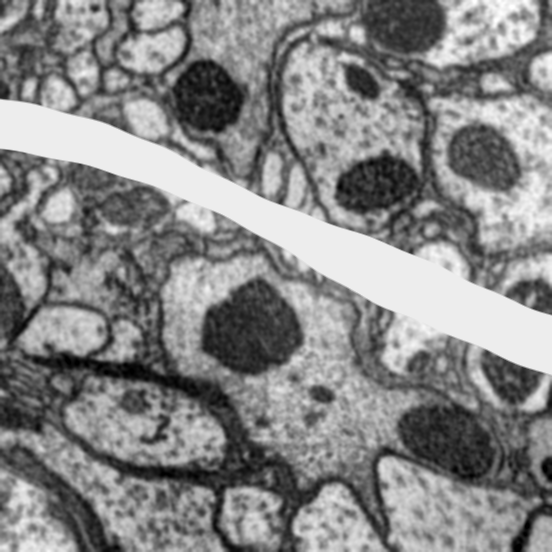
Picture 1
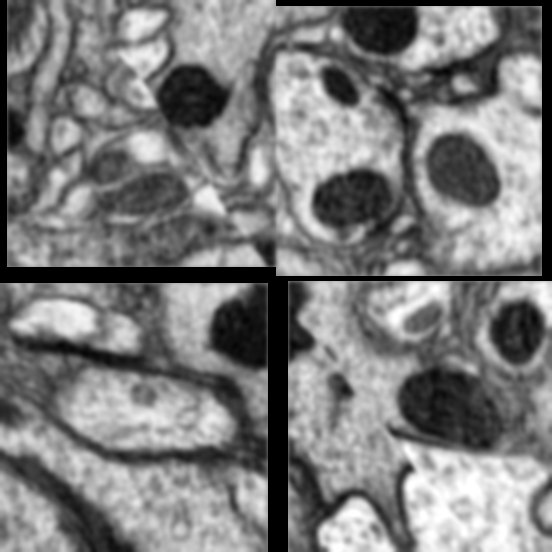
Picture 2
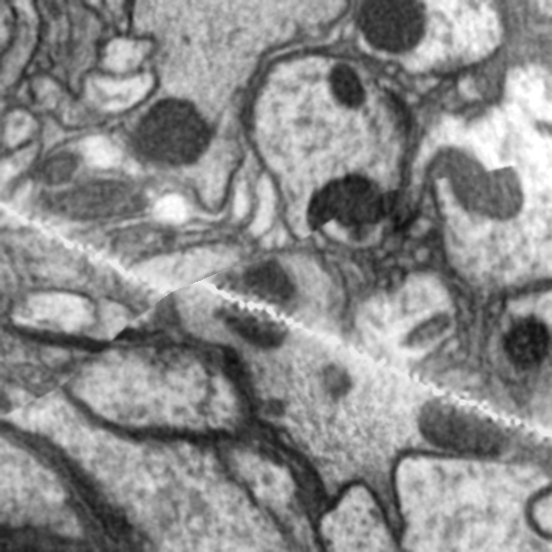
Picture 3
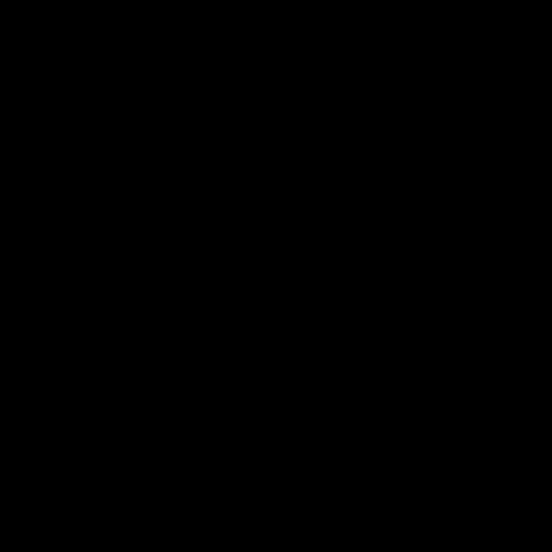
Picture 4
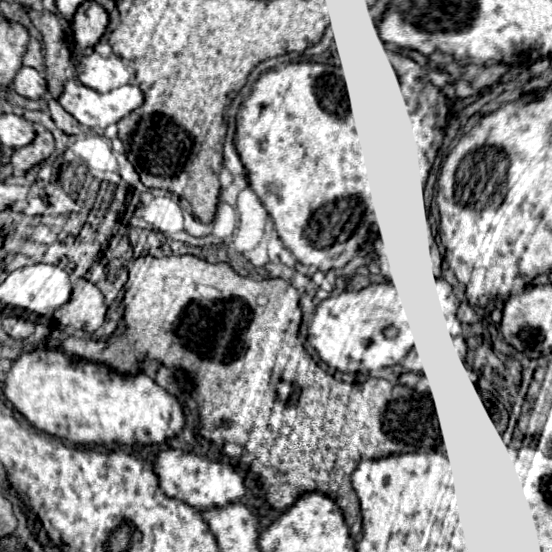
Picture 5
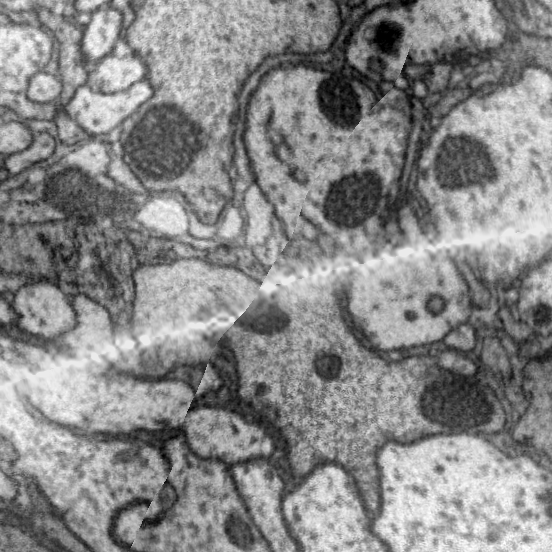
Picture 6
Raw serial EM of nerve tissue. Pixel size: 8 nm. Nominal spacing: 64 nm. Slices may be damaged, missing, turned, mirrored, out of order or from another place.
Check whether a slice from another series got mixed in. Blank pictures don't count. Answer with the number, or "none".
none

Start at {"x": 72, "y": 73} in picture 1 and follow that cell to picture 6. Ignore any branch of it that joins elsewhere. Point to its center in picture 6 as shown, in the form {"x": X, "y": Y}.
{"x": 44, "y": 88}

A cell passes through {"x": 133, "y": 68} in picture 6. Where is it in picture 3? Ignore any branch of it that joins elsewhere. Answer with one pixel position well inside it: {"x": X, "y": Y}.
{"x": 122, "y": 55}

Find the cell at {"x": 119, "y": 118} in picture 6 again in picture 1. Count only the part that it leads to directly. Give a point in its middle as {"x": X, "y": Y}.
{"x": 144, "y": 54}

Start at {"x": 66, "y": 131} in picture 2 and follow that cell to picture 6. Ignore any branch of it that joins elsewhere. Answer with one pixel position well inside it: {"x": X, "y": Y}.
{"x": 13, "y": 138}

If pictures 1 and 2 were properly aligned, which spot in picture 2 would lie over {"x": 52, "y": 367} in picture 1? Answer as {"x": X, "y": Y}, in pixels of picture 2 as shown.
{"x": 47, "y": 355}

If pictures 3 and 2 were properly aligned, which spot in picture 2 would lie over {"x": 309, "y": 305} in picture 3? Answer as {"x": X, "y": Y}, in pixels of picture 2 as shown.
{"x": 314, "y": 298}

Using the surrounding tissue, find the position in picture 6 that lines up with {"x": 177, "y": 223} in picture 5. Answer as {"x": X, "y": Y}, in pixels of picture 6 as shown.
{"x": 183, "y": 222}

